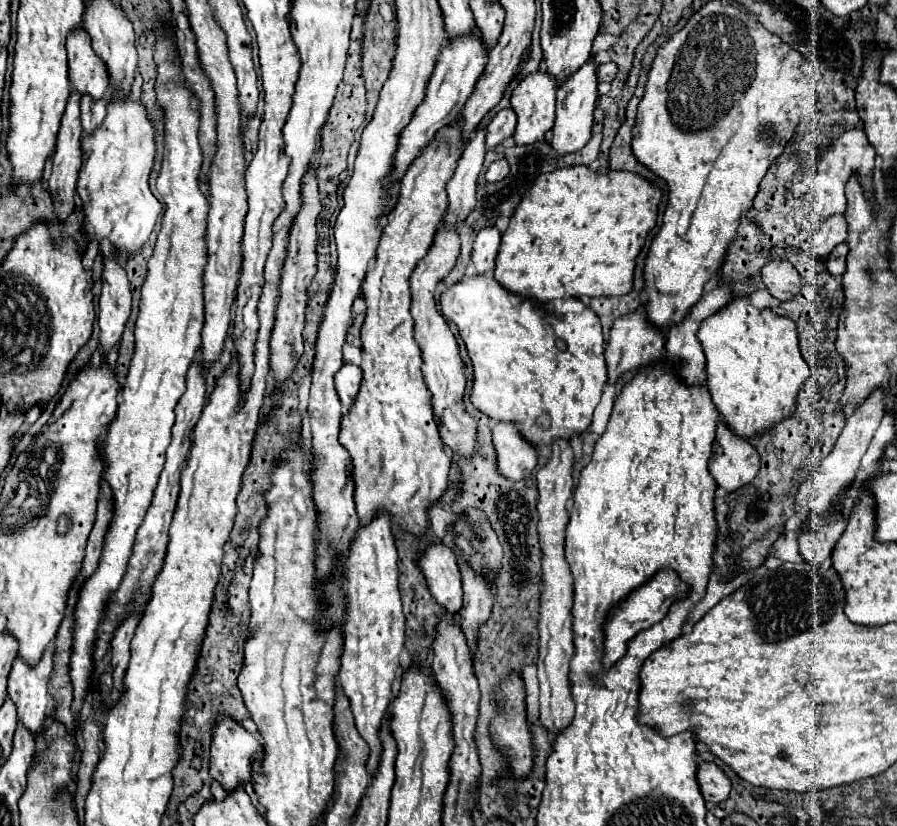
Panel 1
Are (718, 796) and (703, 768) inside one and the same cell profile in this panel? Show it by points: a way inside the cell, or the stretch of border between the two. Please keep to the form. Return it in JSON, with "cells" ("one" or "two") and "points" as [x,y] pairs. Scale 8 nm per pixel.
{"cells":"one","points":[[722,783]]}

